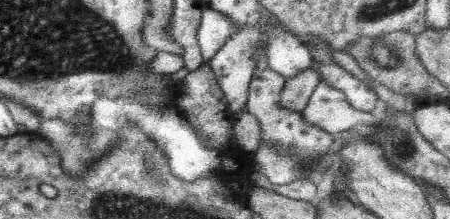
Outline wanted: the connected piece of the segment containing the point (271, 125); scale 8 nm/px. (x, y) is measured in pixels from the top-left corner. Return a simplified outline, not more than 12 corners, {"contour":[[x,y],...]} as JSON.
{"contour":[[264,68],[248,86],[247,112],[261,143],[292,146],[302,164],[320,158],[334,135],[284,110],[284,77]]}

